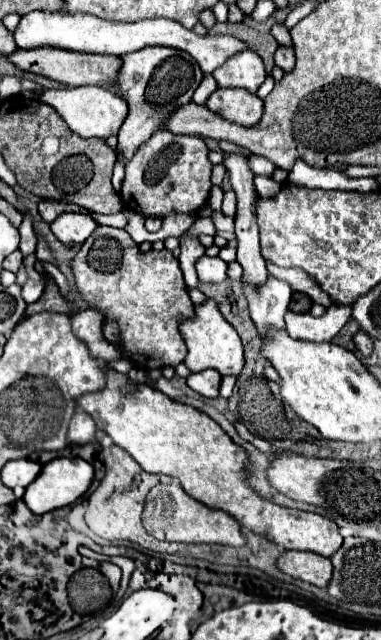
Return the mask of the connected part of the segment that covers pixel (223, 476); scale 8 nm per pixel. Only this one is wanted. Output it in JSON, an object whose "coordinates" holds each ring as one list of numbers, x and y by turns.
{"coordinates":[[104,366,104,374,106,374,106,386,98,392,88,392,82,394,80,398,76,398,78,408,82,408,84,412,88,412,96,426,100,430,104,430,116,446,120,446,122,450,126,450,140,466,144,472,150,474,166,474,166,476,176,476,182,482,182,488,196,500,212,506,212,508,220,508,226,510,228,514,232,514,236,520,240,520,244,524,244,528,266,536,268,540,284,546,286,550,308,550,320,556,330,558,332,554,338,552,338,548,342,546,342,536,338,532,336,522,332,522,330,518,324,518,320,514,312,514,312,512,302,512,302,510,292,510,292,508,284,508,278,504,272,504,264,498,260,498,254,490,250,490,244,482,244,466,246,466,246,452,236,446,228,434,204,412,182,404,182,402,174,402,170,400,164,392,148,386,148,384,132,384,132,380,122,374,116,372,108,366]]}

